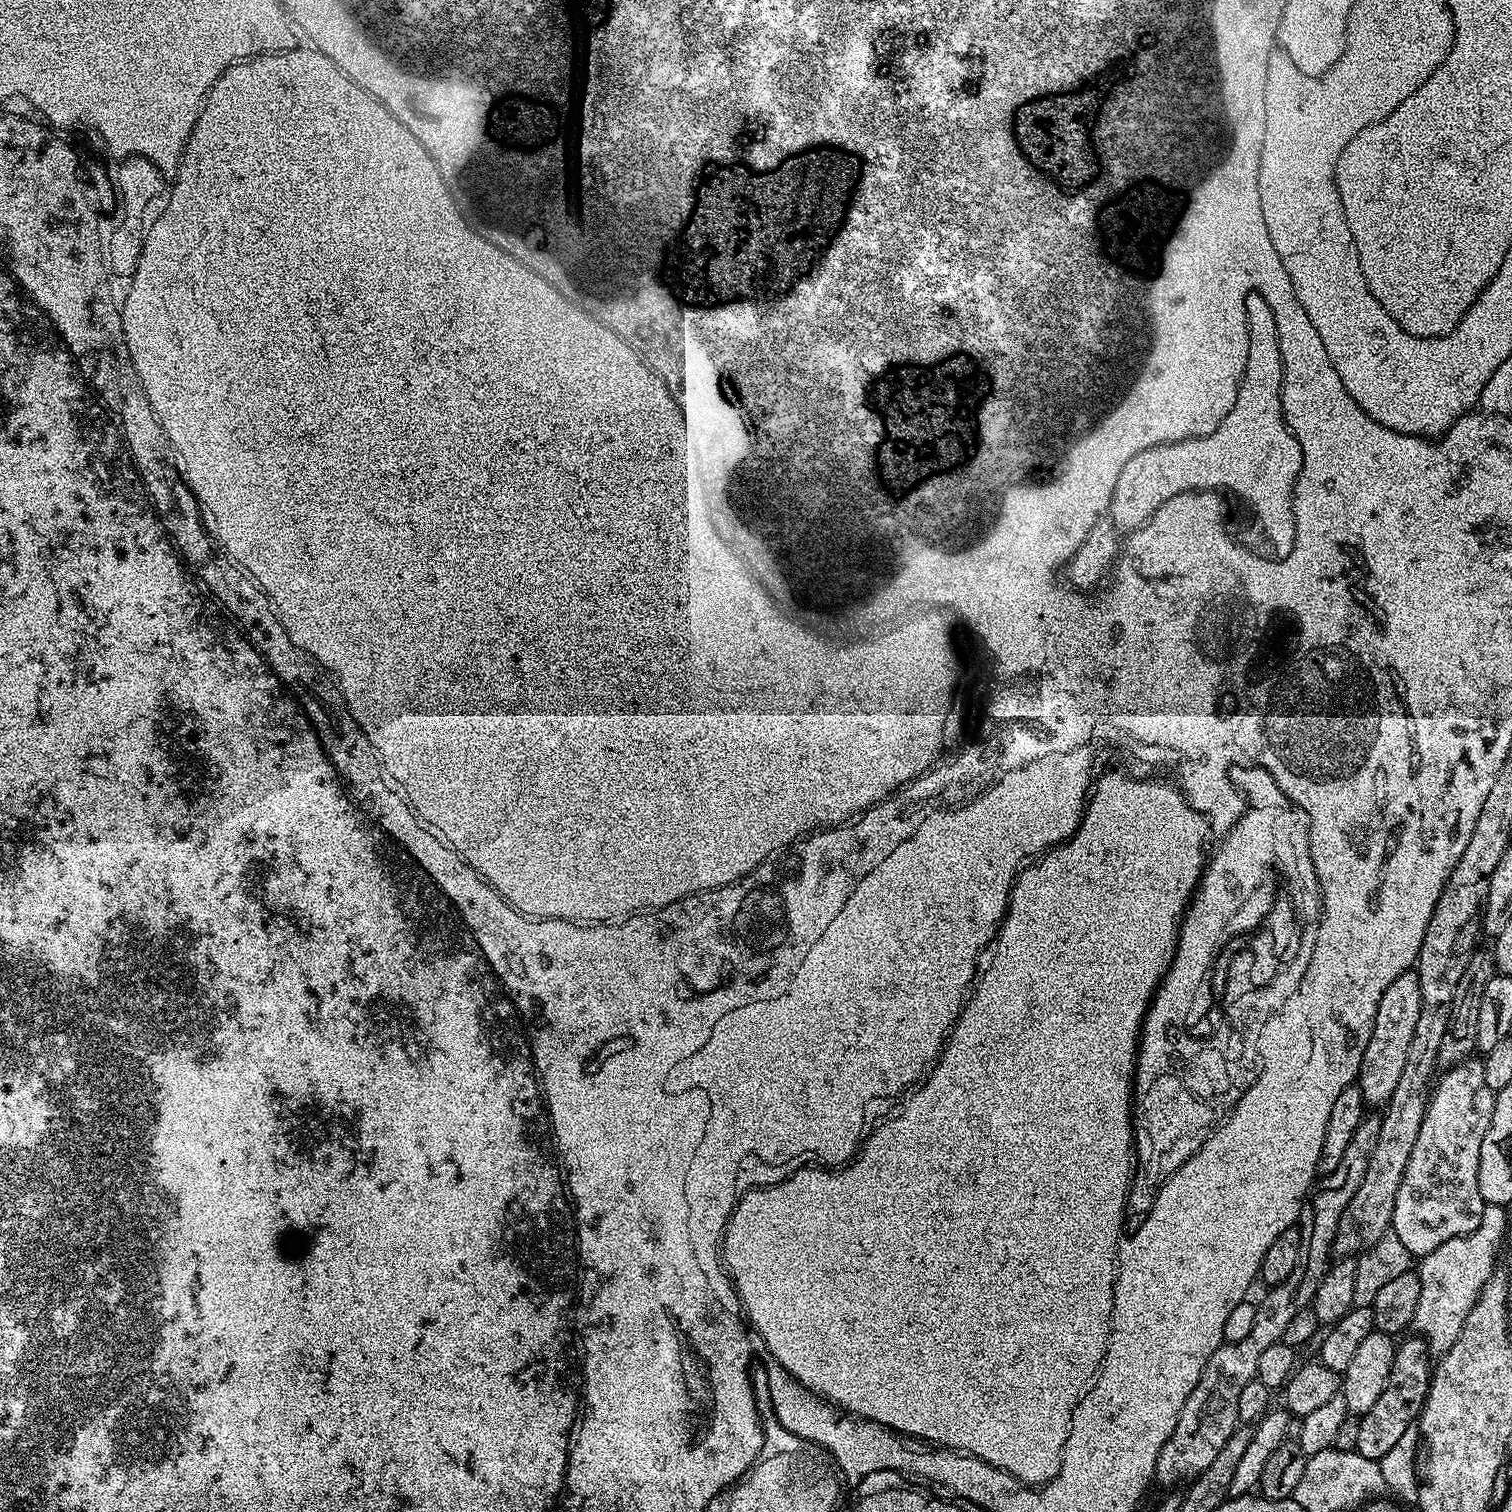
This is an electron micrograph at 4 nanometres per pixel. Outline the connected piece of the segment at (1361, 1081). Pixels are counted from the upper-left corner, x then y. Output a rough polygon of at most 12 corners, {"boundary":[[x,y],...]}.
{"boundary":[[1415,970],[1376,1001],[1360,1055],[1365,1105],[1394,1094],[1422,1006]]}

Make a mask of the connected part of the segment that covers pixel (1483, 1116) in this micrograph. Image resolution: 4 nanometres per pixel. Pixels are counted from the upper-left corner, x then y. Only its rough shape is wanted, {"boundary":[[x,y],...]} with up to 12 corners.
{"boundary":[[1449,1069],[1406,1162],[1391,1229],[1416,1258],[1478,1230],[1496,1093]]}

